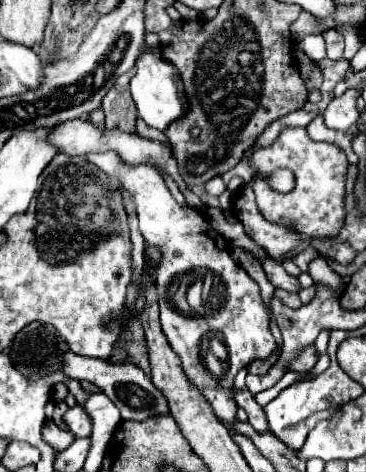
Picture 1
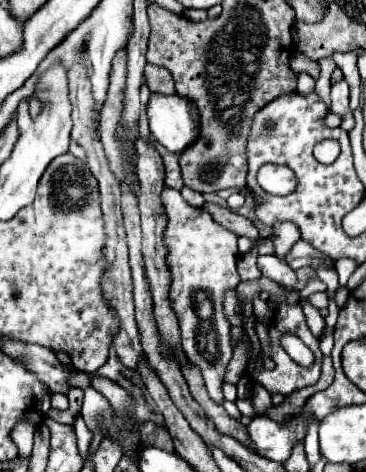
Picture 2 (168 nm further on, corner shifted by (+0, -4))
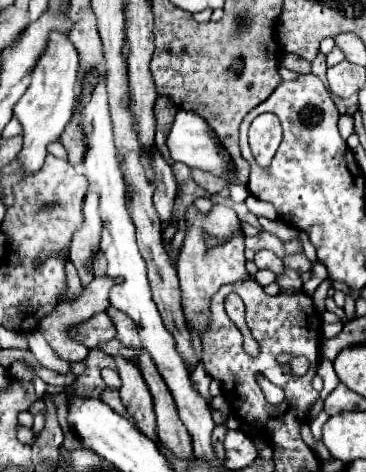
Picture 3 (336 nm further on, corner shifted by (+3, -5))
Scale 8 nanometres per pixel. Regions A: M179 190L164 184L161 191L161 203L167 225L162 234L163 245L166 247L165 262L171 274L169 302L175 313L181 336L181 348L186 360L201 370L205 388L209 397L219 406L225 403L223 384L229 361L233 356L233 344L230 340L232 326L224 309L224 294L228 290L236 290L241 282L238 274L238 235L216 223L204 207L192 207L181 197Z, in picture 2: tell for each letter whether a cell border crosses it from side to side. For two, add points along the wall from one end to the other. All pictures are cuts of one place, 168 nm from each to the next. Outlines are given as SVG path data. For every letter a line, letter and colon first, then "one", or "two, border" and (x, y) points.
A: one

